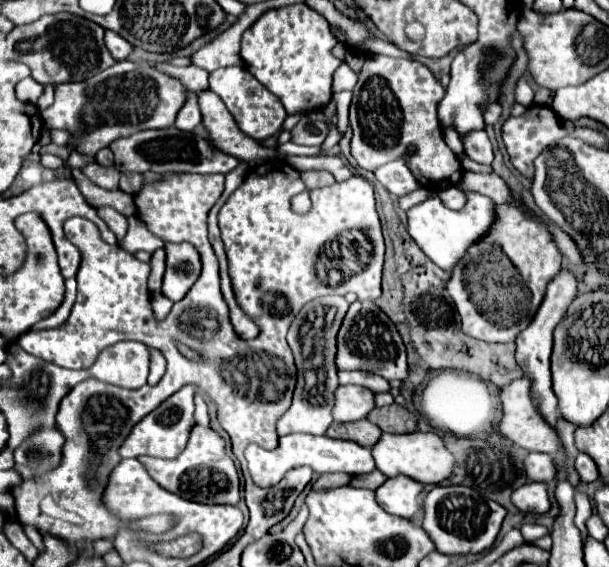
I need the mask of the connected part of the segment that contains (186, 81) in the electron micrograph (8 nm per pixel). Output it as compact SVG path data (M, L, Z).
M157 61L153 65L155 69L159 71L165 71L165 73L171 73L171 77L177 77L189 91L201 91L201 89L207 89L207 77L209 73L205 73L205 69L197 67L197 65L189 65L189 67L175 67L167 61Z

